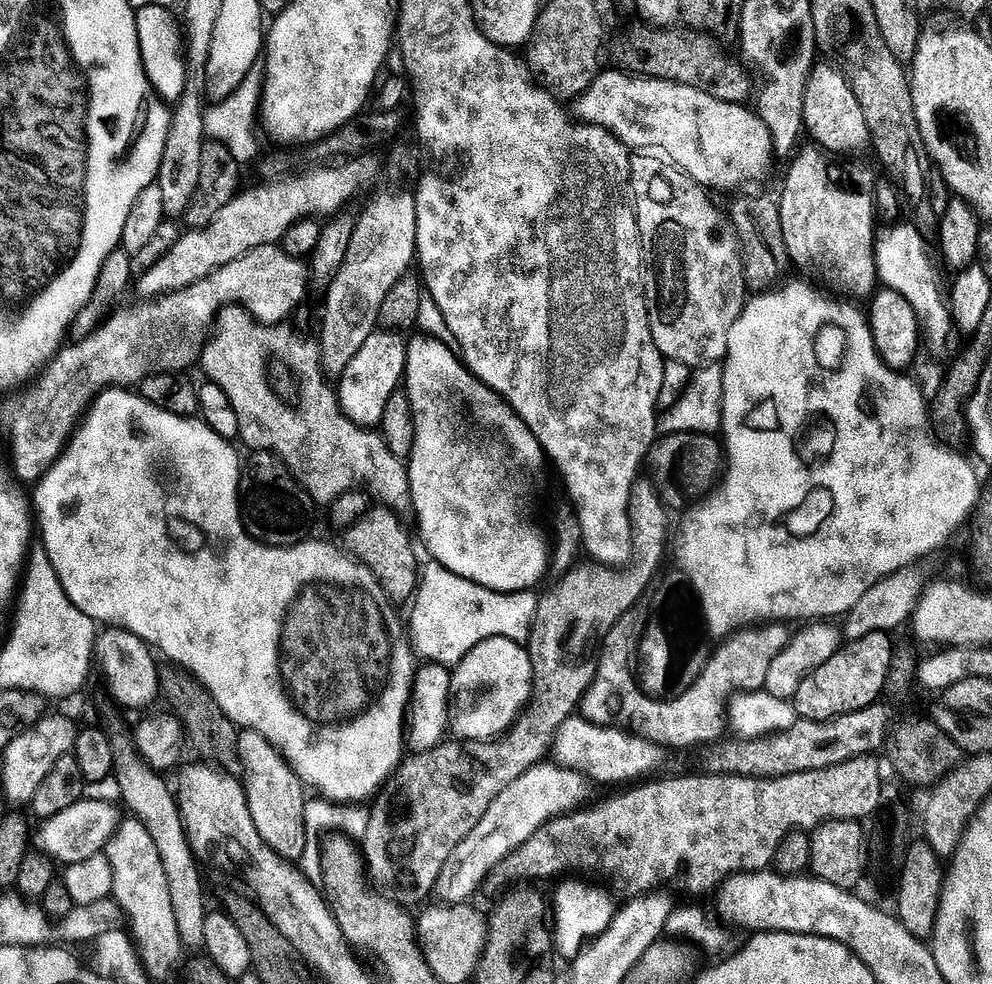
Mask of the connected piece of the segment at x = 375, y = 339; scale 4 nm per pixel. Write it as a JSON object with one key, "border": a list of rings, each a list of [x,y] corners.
{"border":[[[378,330],[366,340],[366,344],[347,366],[336,392],[342,414],[354,425],[372,430],[383,423],[388,404],[397,395],[405,379],[406,348],[407,341],[401,333]]]}

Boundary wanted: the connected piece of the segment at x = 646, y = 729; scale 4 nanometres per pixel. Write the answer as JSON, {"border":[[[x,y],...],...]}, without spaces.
{"border":[[[774,624],[761,630],[744,630],[723,643],[714,657],[703,667],[700,680],[692,685],[680,698],[670,702],[651,697],[639,689],[628,691],[622,698],[622,712],[629,718],[635,733],[669,748],[688,748],[718,739],[727,729],[728,718],[724,712],[708,706],[729,705],[734,686],[746,682],[750,692],[761,691],[769,681],[769,666],[775,656],[791,642],[791,631],[787,625]]]}

